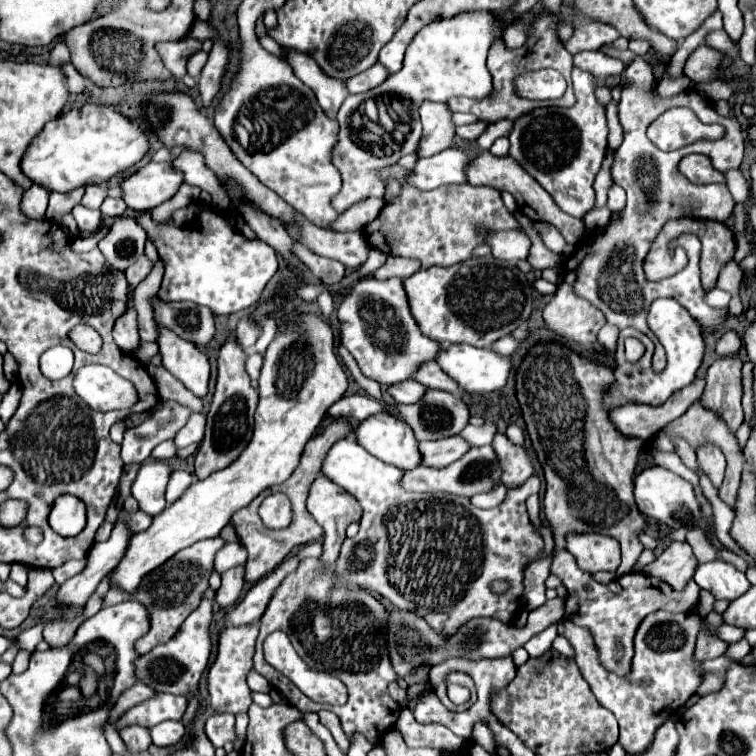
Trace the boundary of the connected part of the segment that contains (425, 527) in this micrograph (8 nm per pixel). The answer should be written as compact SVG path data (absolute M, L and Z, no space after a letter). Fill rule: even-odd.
M342 438L326 454L322 462L322 474L326 474L334 484L350 492L362 506L364 516L360 520L360 532L354 538L342 542L338 562L334 566L336 580L340 586L350 590L364 588L376 592L390 600L398 608L408 608L420 614L436 632L452 636L462 624L476 616L492 616L502 622L510 622L520 610L522 596L522 572L526 562L534 560L536 554L544 548L540 532L530 524L526 512L526 498L538 494L540 480L532 476L526 484L518 488L508 488L502 504L490 510L482 510L470 504L468 498L438 492L438 494L408 494L398 486L402 470L390 466L372 454L368 454L354 438ZM492 582L508 582L508 590L502 594L492 592Z

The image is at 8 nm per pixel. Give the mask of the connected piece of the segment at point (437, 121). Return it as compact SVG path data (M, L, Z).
M424 100L420 106L422 120L422 144L418 144L418 158L434 156L446 150L454 138L454 126L450 122L450 110L446 104Z

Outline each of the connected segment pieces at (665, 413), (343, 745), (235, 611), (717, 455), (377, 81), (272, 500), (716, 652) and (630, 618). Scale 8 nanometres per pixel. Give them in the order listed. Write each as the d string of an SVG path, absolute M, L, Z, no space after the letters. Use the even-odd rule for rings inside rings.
M696 376L692 384L674 392L670 400L662 406L644 406L644 404L626 404L624 408L616 408L610 412L610 422L622 436L650 440L656 432L660 432L666 424L682 416L690 402L698 400L704 390L704 376Z
M321 710L318 712L320 722L331 732L337 745L343 752L347 752L350 742L344 734L339 718L332 712Z
M312 542L312 544L304 546L304 548L300 548L300 552L296 556L284 560L274 572L270 572L266 578L256 582L256 586L252 586L246 592L246 598L226 612L226 622L234 624L234 626L244 626L244 624L258 622L260 616L264 614L266 606L268 606L268 600L270 600L272 592L280 584L280 580L288 572L292 572L302 558L306 558L306 556L320 556L320 552L322 552L322 544L320 542Z
M716 446L698 448L698 470L710 478L714 488L722 486L724 468L726 468L726 460L724 460L724 454L720 452L720 448L716 448Z
M378 62L378 64L374 64L374 68L370 68L368 72L356 74L356 76L352 76L350 80L346 80L346 88L348 88L350 94L360 94L360 92L368 92L368 90L380 86L386 78L388 78L388 72L386 72L386 68Z
M283 493L270 494L260 504L260 518L270 530L282 530L290 526L292 520L292 508L290 500Z
M700 632L698 634L698 642L696 642L696 650L694 650L694 660L704 660L704 658L718 658L726 652L728 644L706 634Z
M562 550L554 556L550 570L552 574L560 578L568 592L564 620L576 624L576 610L578 610L578 618L584 620L590 628L594 628L600 638L604 638L604 640L594 640L594 644L598 648L600 664L608 672L614 672L618 676L630 674L630 662L632 662L632 654L634 654L632 640L634 640L636 628L644 620L644 616L648 616L650 612L662 610L662 608L670 610L670 612L690 612L696 606L698 592L700 592L700 588L696 586L694 580L690 580L686 584L686 588L682 592L678 592L668 582L646 576L646 574L624 574L624 576L612 580L610 584L598 584L591 574L580 572L580 568L574 564L574 556L570 556L570 552L566 552L566 550ZM616 640L620 640L624 644L624 658L620 664L616 664L614 656L612 656Z

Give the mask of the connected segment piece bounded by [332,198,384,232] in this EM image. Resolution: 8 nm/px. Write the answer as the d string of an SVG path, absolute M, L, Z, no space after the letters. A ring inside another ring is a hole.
M376 198L362 200L358 204L350 206L346 212L342 212L340 218L332 224L332 228L340 230L340 232L344 232L344 230L360 230L362 226L366 226L370 220L374 220L378 216L382 204L384 204L384 200L376 200Z

